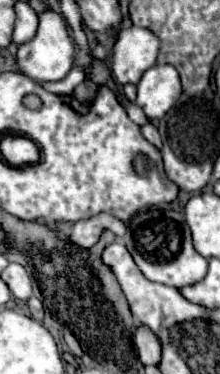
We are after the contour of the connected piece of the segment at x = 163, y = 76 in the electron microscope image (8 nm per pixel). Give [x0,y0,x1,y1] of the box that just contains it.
[136,65,182,121]

